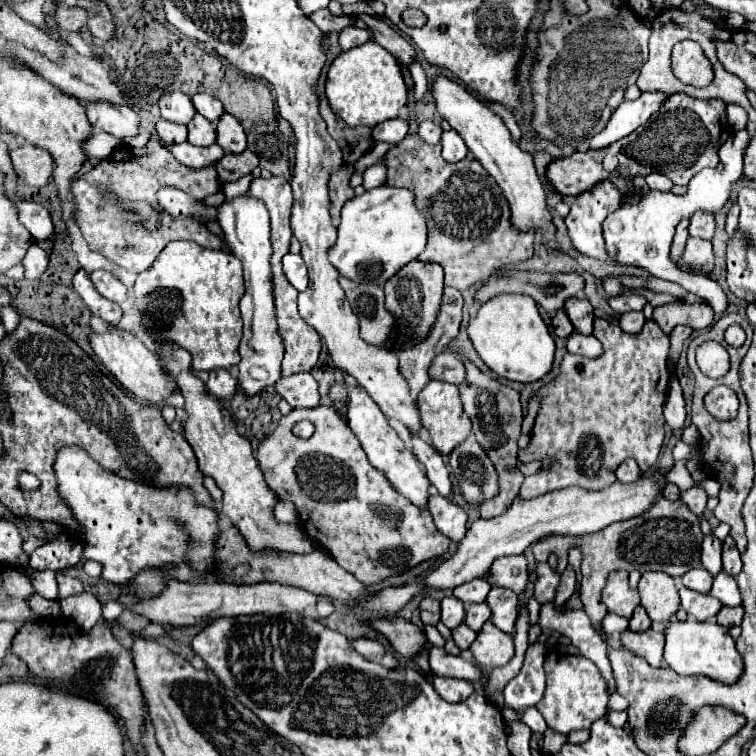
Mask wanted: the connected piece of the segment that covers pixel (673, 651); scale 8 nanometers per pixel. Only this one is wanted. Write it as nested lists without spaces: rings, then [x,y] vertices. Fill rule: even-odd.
[[[684,621],[684,623],[670,623],[666,629],[666,647],[664,647],[664,661],[670,669],[680,675],[702,675],[712,681],[720,681],[726,685],[734,685],[744,671],[742,655],[736,649],[734,639],[730,637],[728,629],[720,627],[716,621]]]

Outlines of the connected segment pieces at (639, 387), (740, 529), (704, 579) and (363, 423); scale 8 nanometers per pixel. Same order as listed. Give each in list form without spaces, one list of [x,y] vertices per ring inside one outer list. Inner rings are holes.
[[[596,319],[594,337],[602,343],[604,353],[596,359],[566,353],[556,381],[538,393],[542,405],[534,421],[532,439],[518,457],[523,463],[552,457],[554,463],[546,471],[526,477],[520,487],[524,499],[572,485],[602,491],[614,483],[614,471],[624,459],[636,459],[642,473],[652,469],[658,459],[664,441],[662,403],[670,379],[666,365],[668,335],[652,319],[636,335],[624,333],[616,323]]]
[[[726,313],[726,317],[720,317],[720,319],[708,329],[708,333],[702,333],[702,335],[698,335],[696,339],[692,339],[690,349],[688,349],[688,359],[694,357],[694,351],[696,351],[698,345],[702,345],[702,341],[714,339],[714,341],[718,341],[718,343],[724,343],[724,331],[726,331],[732,323],[738,323],[738,325],[746,331],[748,337],[746,337],[746,343],[744,343],[740,349],[734,349],[734,347],[726,345],[726,349],[728,349],[728,353],[730,353],[730,357],[732,357],[732,367],[730,367],[730,371],[728,371],[724,377],[720,377],[720,379],[710,379],[710,377],[706,377],[704,373],[700,373],[698,367],[690,367],[692,373],[694,373],[694,377],[696,377],[696,391],[694,391],[694,403],[692,403],[692,423],[698,427],[700,435],[702,435],[700,443],[702,443],[704,461],[706,461],[706,465],[708,465],[708,473],[722,485],[720,495],[718,495],[718,497],[720,497],[720,503],[718,503],[718,507],[714,509],[714,515],[716,515],[718,521],[730,525],[730,537],[736,541],[738,551],[744,553],[744,551],[746,551],[746,535],[744,535],[744,525],[742,525],[740,509],[742,509],[742,505],[744,505],[746,493],[750,491],[750,481],[752,481],[755,471],[749,445],[748,405],[746,405],[746,397],[744,397],[744,393],[742,393],[742,389],[740,389],[738,365],[740,365],[742,357],[746,355],[746,351],[748,351],[748,347],[750,347],[750,341],[752,341],[752,325],[748,323],[748,319],[744,319],[744,317],[740,317],[740,315]],[[718,383],[726,383],[728,387],[732,387],[732,389],[736,391],[738,399],[740,399],[738,415],[736,415],[734,419],[730,419],[730,421],[716,421],[716,419],[706,411],[706,407],[704,407],[704,395],[706,395],[712,387],[716,387]],[[724,431],[726,431],[726,435],[724,435]],[[724,447],[726,447],[726,449],[724,449]]]
[[[692,569],[690,573],[686,573],[682,577],[682,585],[692,591],[698,591],[698,593],[710,593],[712,575],[706,569]]]
[[[356,385],[350,395],[348,395],[348,425],[354,431],[354,435],[358,437],[358,441],[362,443],[364,453],[368,455],[370,465],[374,465],[378,471],[384,473],[384,477],[388,479],[388,483],[402,495],[406,497],[410,503],[414,503],[418,509],[428,509],[428,487],[430,481],[426,477],[426,471],[420,469],[418,459],[414,457],[414,453],[410,449],[406,449],[404,441],[398,437],[398,433],[388,425],[386,417],[380,413],[378,405],[372,401],[372,397],[360,387]]]

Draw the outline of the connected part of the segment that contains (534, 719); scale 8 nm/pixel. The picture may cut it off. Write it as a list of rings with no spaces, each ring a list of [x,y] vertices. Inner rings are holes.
[[[529,707],[521,713],[520,719],[522,723],[526,723],[534,733],[544,733],[546,731],[546,721],[540,715],[540,711],[536,707]]]

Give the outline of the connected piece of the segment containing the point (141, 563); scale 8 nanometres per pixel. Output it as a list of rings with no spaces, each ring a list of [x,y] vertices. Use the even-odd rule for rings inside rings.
[[[62,447],[58,449],[54,461],[54,475],[58,481],[58,495],[70,507],[72,517],[82,527],[84,539],[84,559],[98,561],[102,565],[102,579],[112,585],[130,585],[136,575],[144,569],[166,569],[170,577],[178,581],[200,581],[212,577],[216,573],[216,565],[220,563],[216,557],[216,539],[220,535],[218,515],[214,509],[204,507],[194,501],[194,495],[188,487],[180,487],[178,491],[172,487],[154,487],[144,481],[124,479],[116,473],[108,473],[94,459],[80,449]]]

